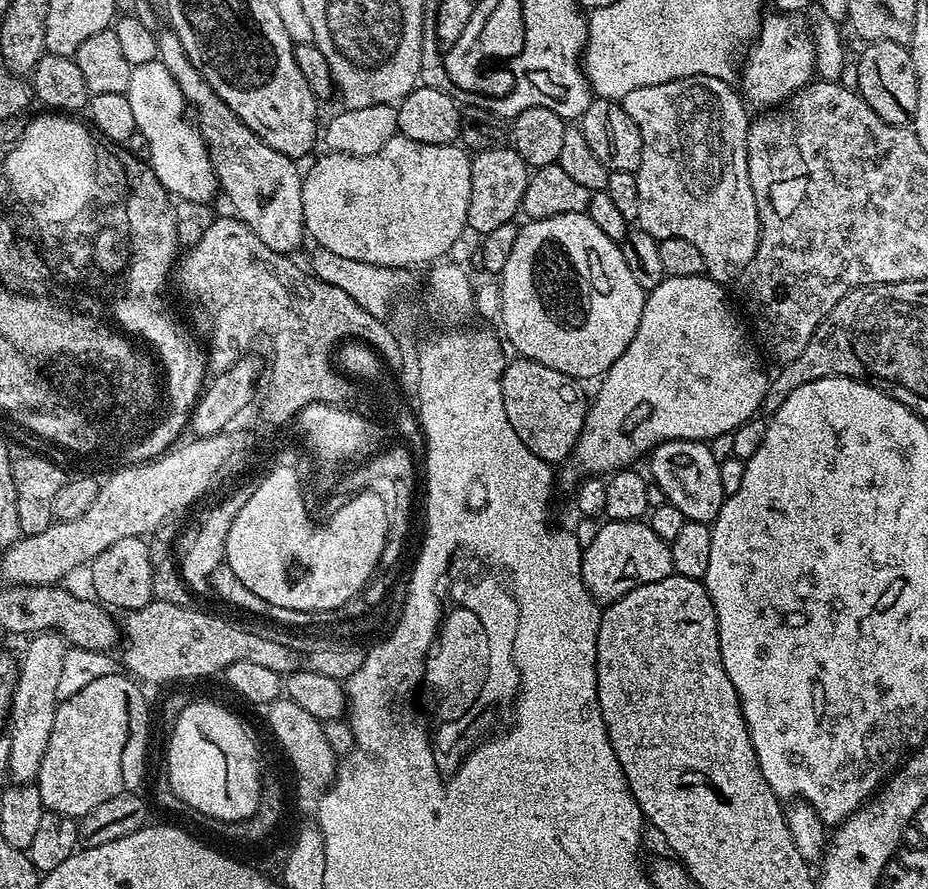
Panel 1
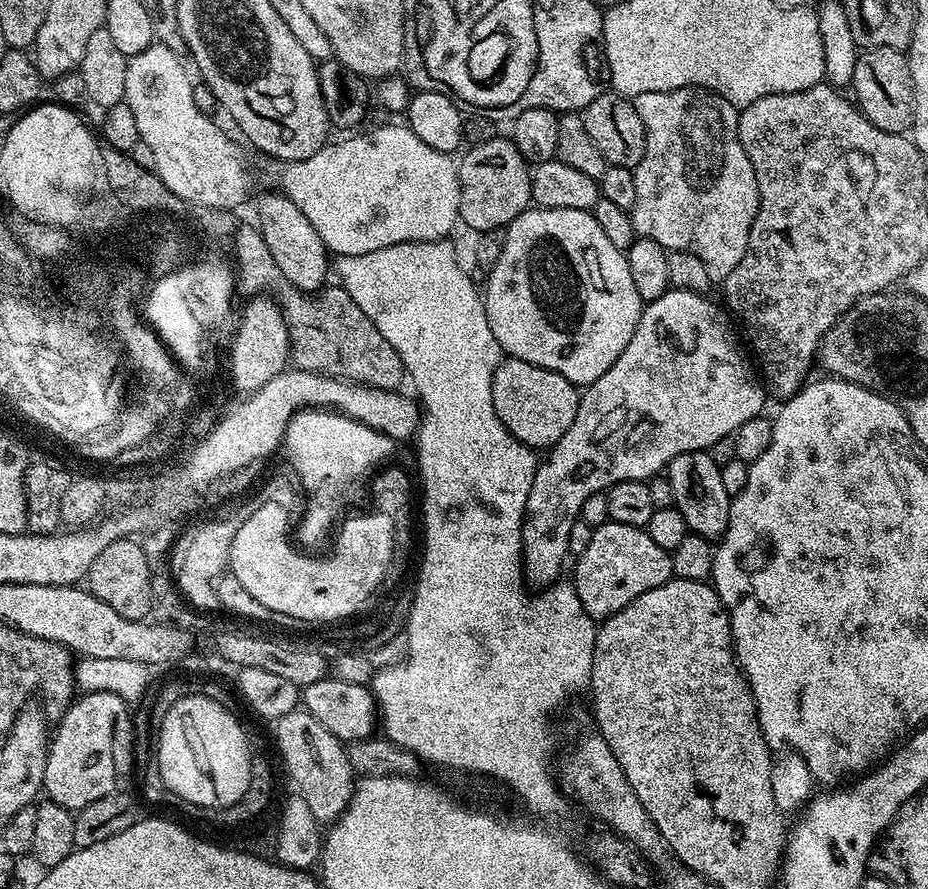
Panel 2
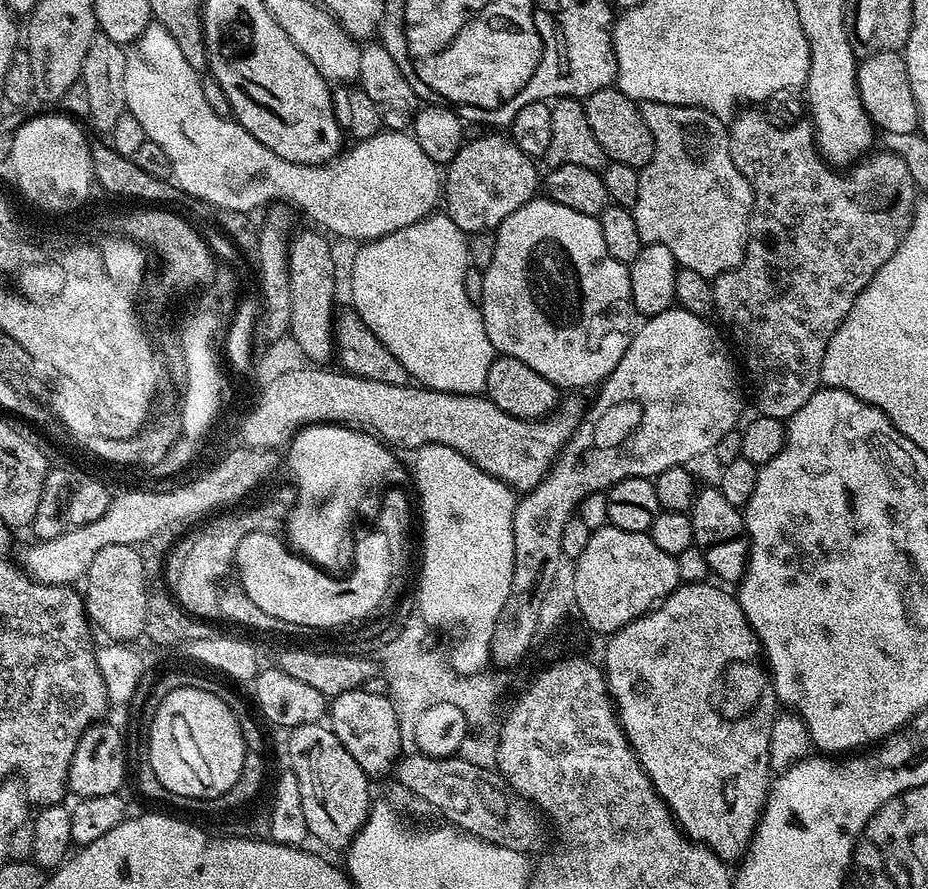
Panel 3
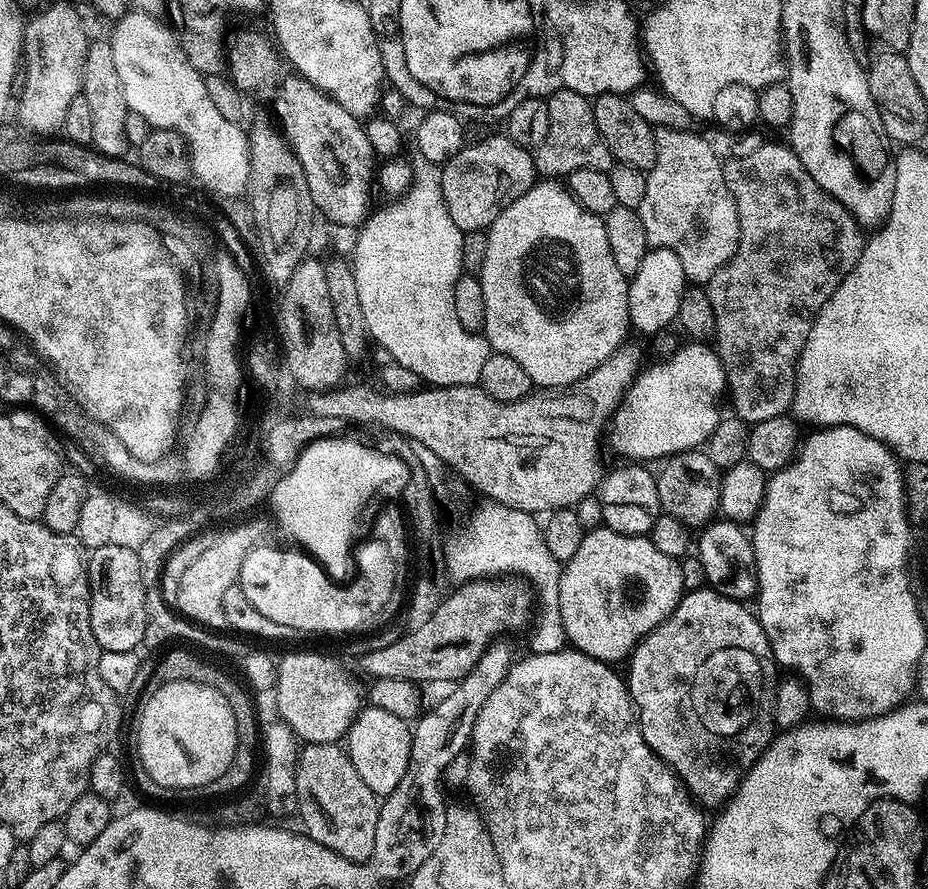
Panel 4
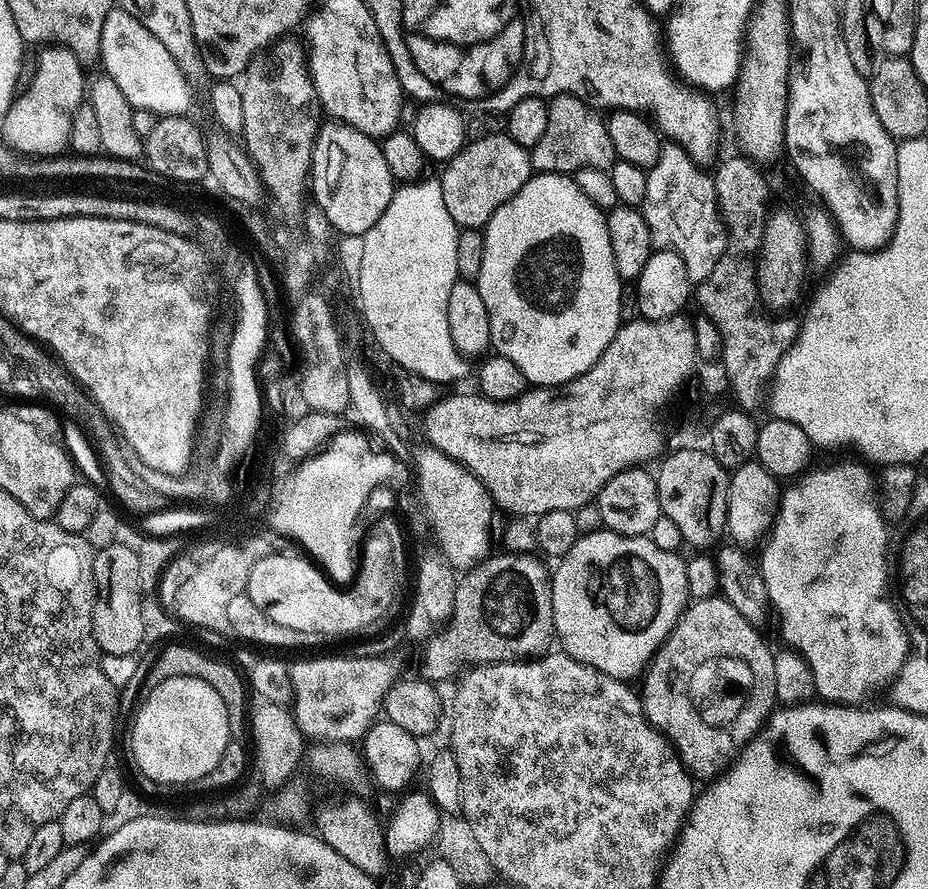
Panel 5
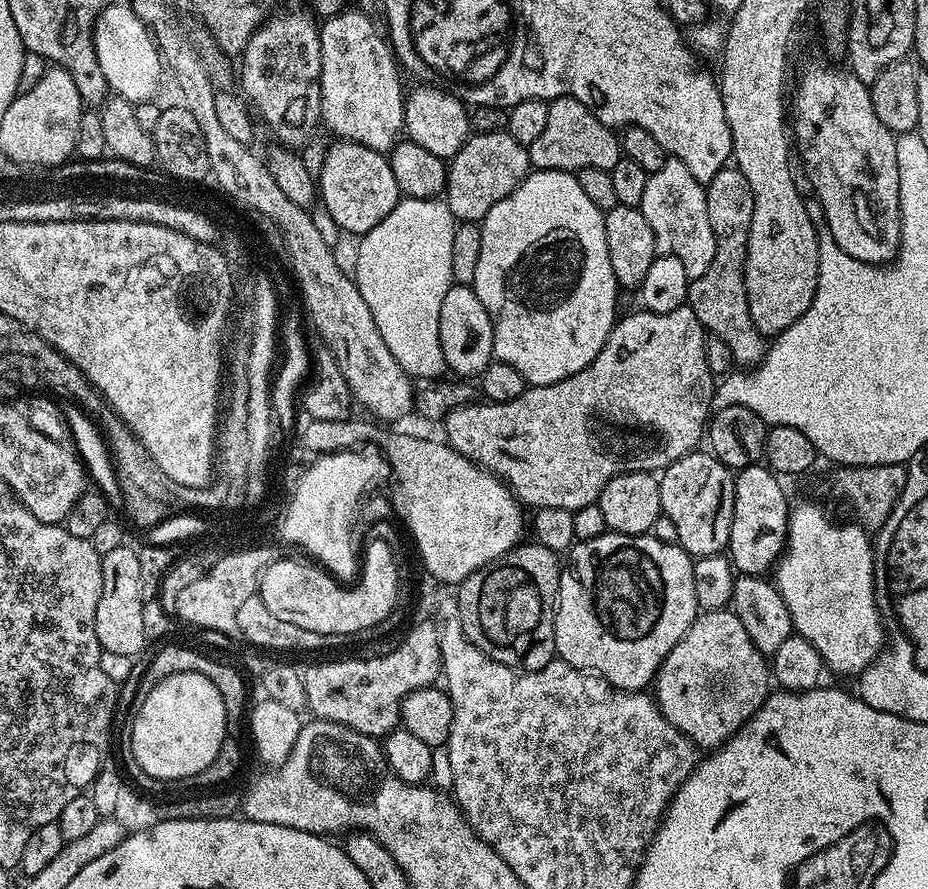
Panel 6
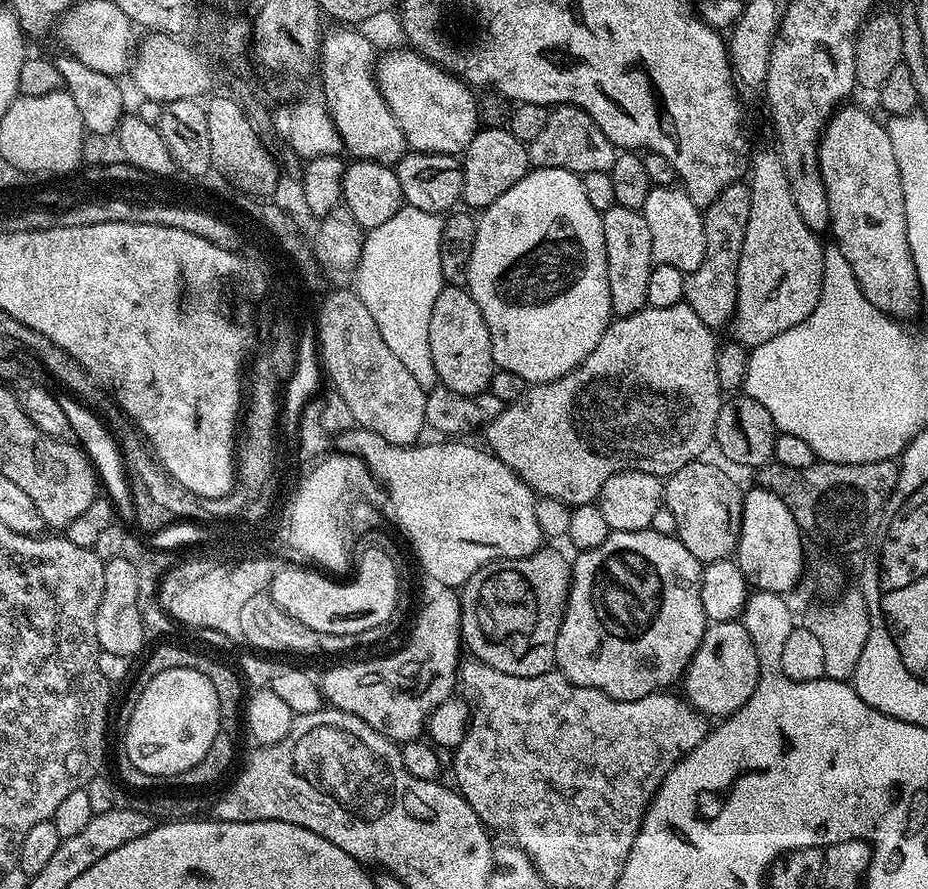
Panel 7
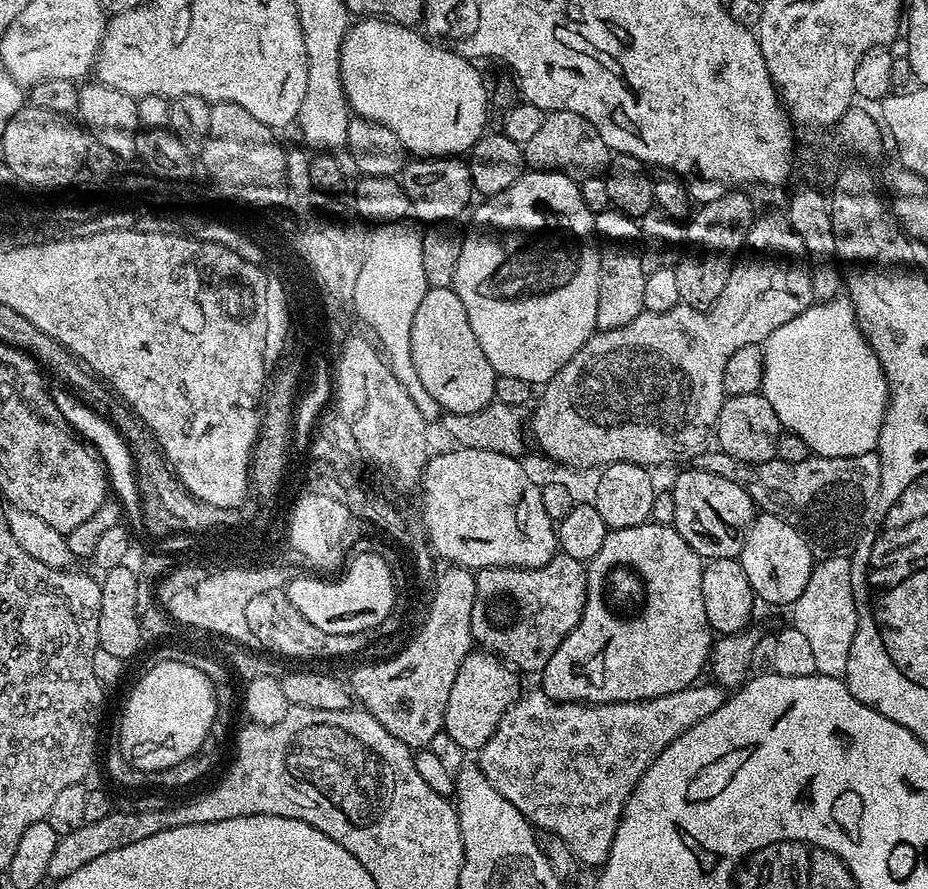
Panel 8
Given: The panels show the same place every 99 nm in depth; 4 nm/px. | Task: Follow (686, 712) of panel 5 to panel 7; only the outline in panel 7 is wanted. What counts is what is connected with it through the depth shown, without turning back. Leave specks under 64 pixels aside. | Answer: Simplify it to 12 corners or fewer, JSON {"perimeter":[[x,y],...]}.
{"perimeter":[[709,623],[682,696],[709,718],[752,697],[758,657],[744,625]]}

